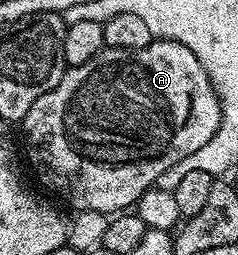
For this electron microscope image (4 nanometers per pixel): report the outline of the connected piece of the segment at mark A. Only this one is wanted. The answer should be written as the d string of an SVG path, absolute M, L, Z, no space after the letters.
M154 38L153 42L147 44L146 47L140 47L134 51L105 47L91 61L66 69L59 85L43 93L43 97L39 97L39 101L35 101L31 109L27 109L27 117L21 120L19 130L25 134L25 155L29 158L30 165L37 170L38 181L47 190L54 191L61 199L66 199L74 207L74 212L95 210L109 217L114 213L121 213L132 208L140 201L141 194L156 184L160 174L166 173L171 165L182 161L183 157L191 157L191 153L203 149L203 145L207 145L207 141L215 137L220 124L221 101L217 98L203 65L199 65L199 57L195 57L195 53L191 53L191 49L187 49L187 45L179 41Z

